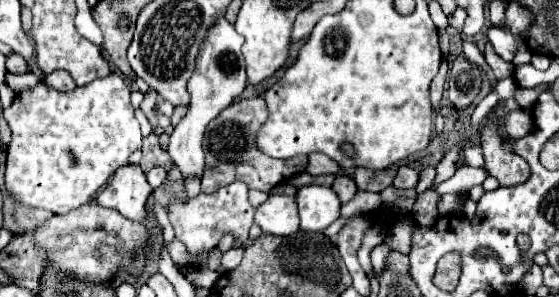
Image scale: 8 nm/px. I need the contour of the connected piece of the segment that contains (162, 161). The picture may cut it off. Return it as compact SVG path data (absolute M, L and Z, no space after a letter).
M149 134L147 138L143 138L141 152L143 152L143 156L141 156L139 166L141 166L143 172L147 172L153 166L163 166L165 170L171 170L173 160L171 160L171 156L165 150L161 150L159 138L155 134Z

